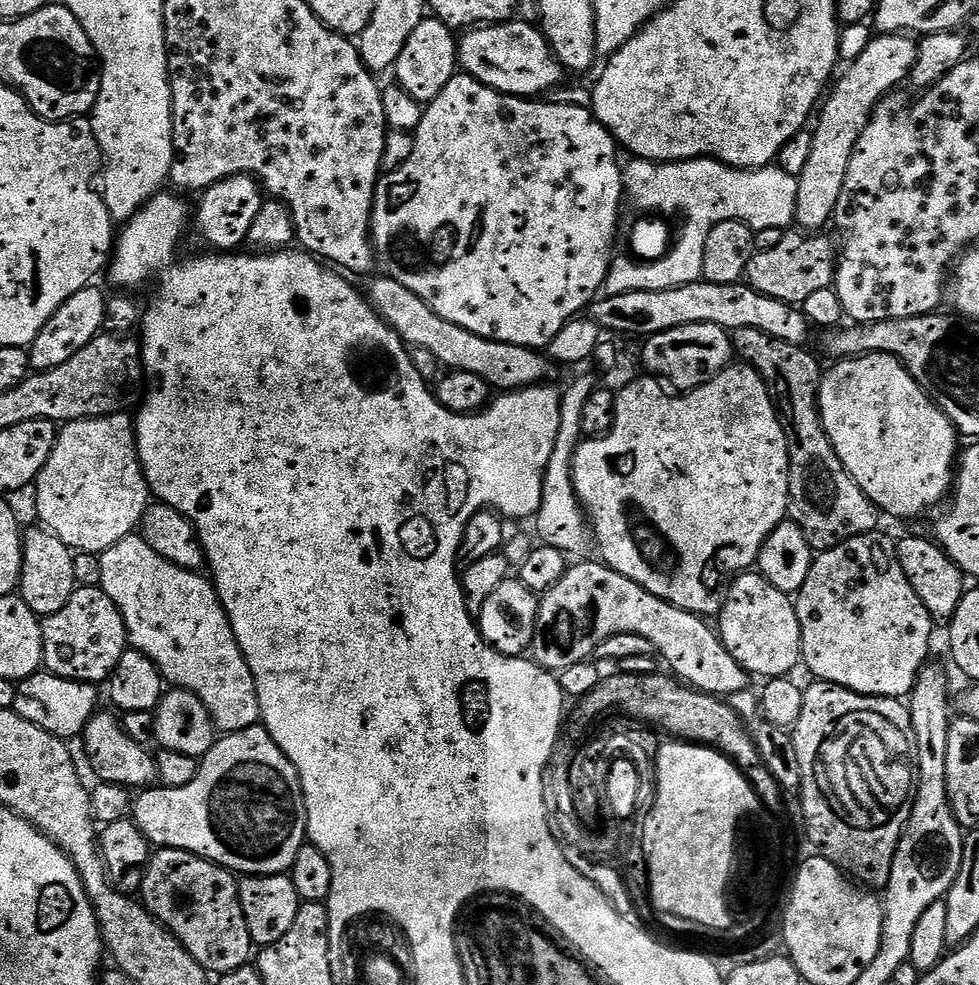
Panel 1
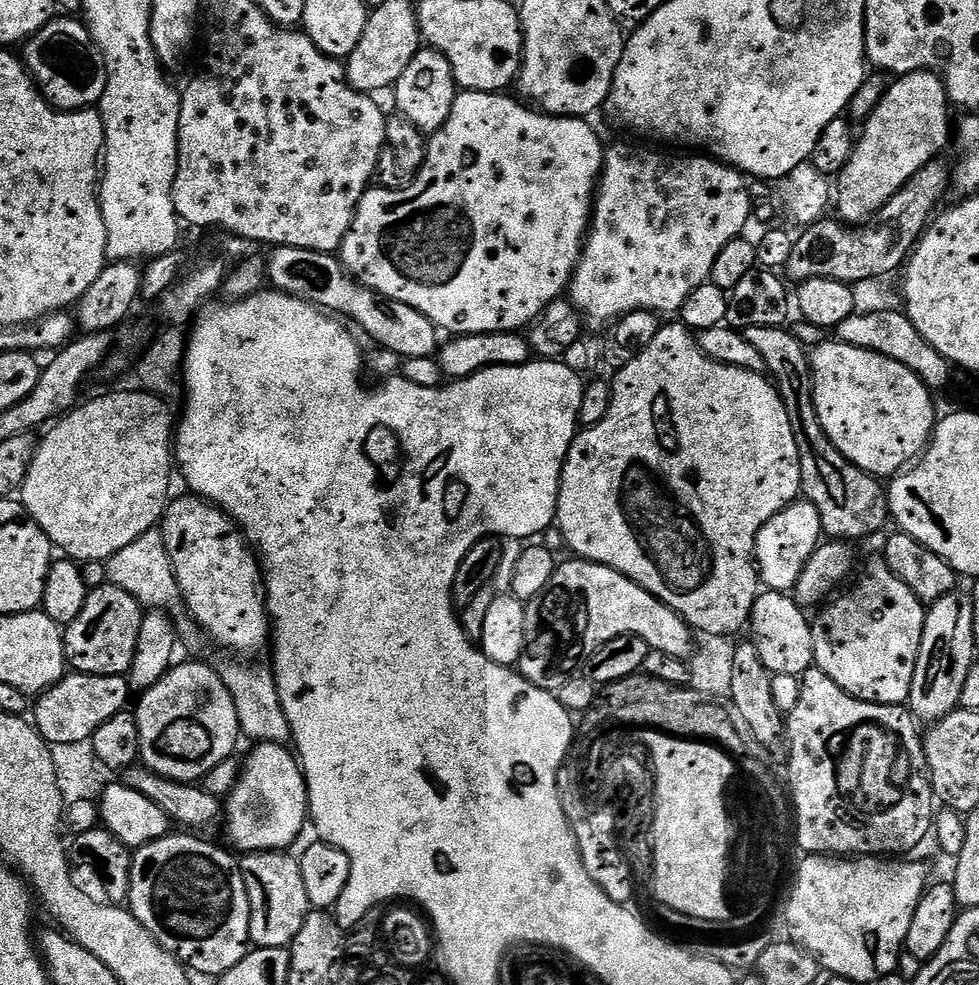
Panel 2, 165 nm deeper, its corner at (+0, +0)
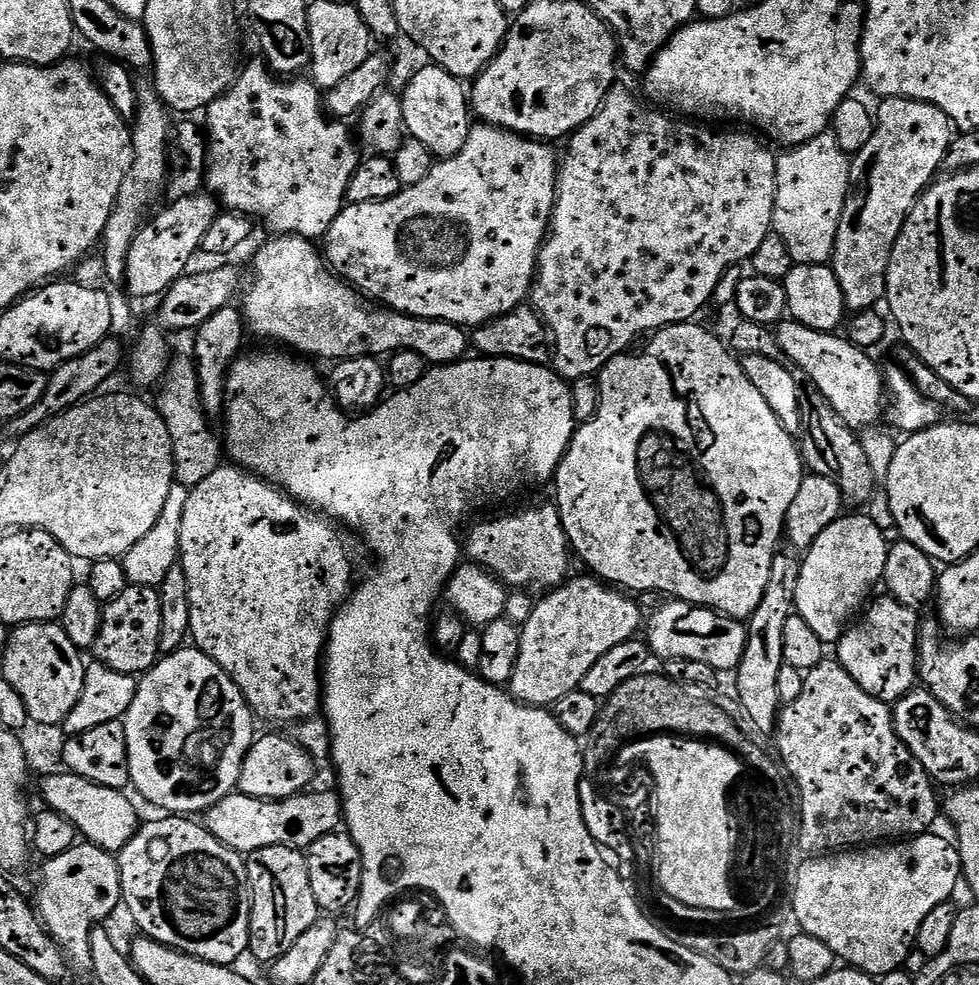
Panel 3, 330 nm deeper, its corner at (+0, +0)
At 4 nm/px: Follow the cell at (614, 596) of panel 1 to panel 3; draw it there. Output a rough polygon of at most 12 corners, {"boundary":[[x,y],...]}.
{"boundary":[[573,575],[533,603],[510,692],[555,706],[642,616]]}

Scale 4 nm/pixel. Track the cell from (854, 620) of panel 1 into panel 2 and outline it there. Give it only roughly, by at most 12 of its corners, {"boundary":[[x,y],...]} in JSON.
{"boundary":[[872,560],[811,621],[815,667],[903,705],[925,605]]}

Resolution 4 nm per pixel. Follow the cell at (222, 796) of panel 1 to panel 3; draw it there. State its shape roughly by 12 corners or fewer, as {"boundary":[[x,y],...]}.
{"boundary":[[67,770],[45,805],[89,844],[118,854],[140,828],[127,791]]}

